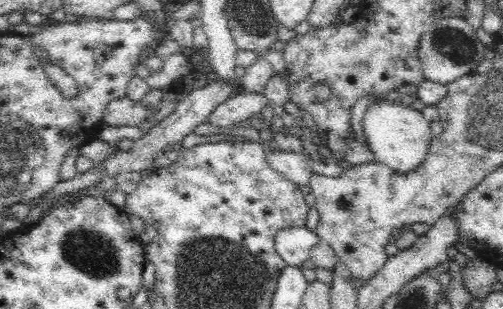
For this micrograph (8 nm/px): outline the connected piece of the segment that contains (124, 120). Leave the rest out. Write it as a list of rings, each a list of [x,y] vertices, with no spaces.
[[[123,96],[109,102],[103,110],[101,122],[107,126],[137,126],[139,122],[147,120],[154,111],[145,109],[139,101],[135,102]]]

